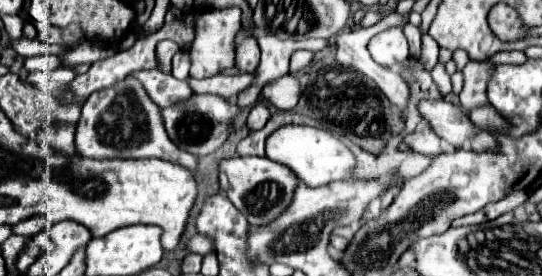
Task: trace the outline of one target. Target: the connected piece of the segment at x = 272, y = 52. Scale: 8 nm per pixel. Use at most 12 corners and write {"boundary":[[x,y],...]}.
{"boundary":[[258,38],[262,60],[254,84],[238,94],[238,106],[250,106],[260,90],[288,72],[290,56],[302,42]]}

